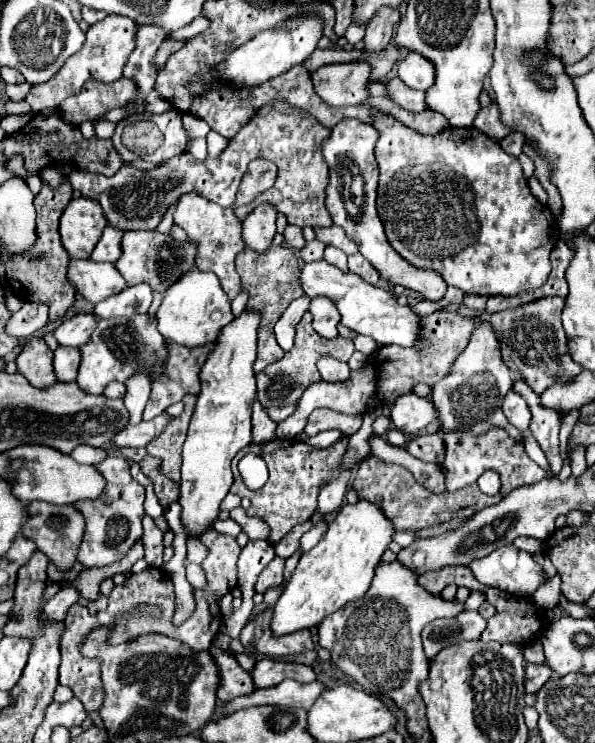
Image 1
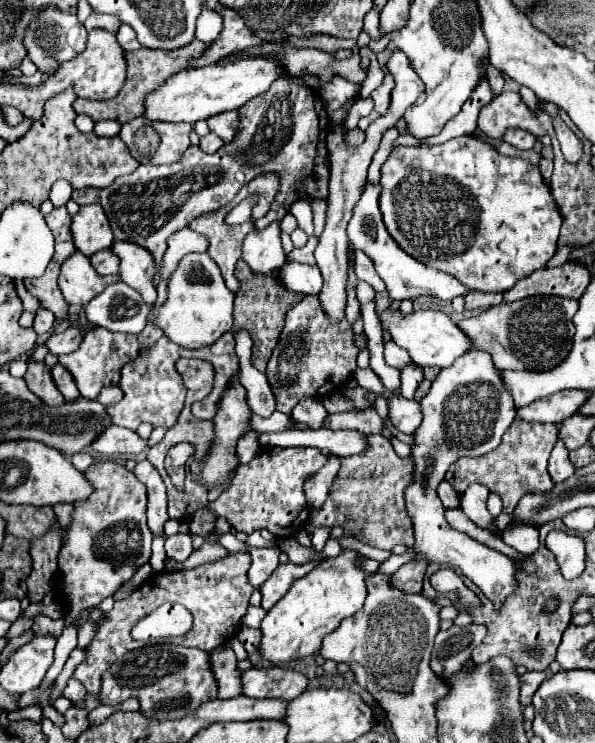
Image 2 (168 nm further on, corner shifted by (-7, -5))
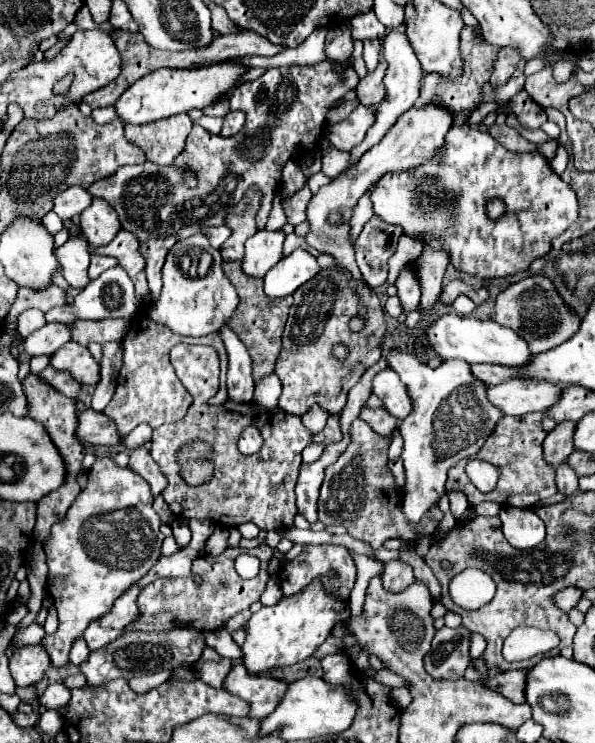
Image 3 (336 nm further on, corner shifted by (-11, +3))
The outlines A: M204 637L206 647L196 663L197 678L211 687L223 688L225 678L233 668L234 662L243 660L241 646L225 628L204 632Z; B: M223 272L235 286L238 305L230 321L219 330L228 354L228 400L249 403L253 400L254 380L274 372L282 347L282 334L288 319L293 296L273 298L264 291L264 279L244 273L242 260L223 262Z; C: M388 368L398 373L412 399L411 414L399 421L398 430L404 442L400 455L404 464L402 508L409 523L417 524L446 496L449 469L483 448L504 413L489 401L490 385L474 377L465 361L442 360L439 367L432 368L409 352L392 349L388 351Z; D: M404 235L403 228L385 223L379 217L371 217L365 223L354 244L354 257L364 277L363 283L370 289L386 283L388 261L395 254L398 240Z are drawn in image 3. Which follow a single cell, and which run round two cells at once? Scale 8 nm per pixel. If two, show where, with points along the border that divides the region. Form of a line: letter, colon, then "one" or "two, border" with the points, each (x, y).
A: two, border (206, 646), (214, 648), (222, 656), (228, 657), (233, 662)
B: two, border (227, 324), (238, 336), (252, 360), (251, 373), (254, 379)
C: one
D: one

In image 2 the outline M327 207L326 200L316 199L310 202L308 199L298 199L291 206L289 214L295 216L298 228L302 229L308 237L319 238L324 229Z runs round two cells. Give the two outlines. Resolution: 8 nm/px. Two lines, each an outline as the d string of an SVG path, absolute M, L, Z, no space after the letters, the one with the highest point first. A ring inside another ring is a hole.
M298 199L289 211L289 214L294 215L297 219L298 228L302 229L308 237L314 236L314 215L310 201L308 199Z
M322 199L313 200L310 202L310 206L312 207L312 212L314 215L314 237L319 238L320 234L324 229L324 222L326 219L326 209L328 207L328 202Z

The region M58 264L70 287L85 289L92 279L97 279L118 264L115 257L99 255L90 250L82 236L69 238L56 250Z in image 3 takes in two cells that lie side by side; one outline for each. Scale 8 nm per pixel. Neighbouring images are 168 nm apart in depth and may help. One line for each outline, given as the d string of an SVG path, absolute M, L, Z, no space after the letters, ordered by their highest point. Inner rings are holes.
M82 236L69 238L55 254L70 287L85 289L92 280L88 274L92 254L86 239Z
M91 251L91 254L92 257L90 258L90 265L88 268L90 279L97 279L104 271L111 269L111 267L116 267L118 264L115 257L99 255L94 253L94 251Z

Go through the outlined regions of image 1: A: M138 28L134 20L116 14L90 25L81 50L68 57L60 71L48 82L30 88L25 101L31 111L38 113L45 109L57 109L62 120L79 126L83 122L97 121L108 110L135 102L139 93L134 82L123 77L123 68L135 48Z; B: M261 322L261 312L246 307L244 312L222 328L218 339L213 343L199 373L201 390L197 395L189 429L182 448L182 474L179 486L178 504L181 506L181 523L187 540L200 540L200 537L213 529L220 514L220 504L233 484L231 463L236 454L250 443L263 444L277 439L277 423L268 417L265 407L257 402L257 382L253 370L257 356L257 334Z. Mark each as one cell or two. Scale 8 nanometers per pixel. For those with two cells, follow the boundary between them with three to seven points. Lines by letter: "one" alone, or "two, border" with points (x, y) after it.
A: two, border (122, 78), (108, 83), (90, 78), (77, 93), (69, 95), (57, 109)
B: two, border (256, 400), (252, 404), (250, 419), (252, 442)

